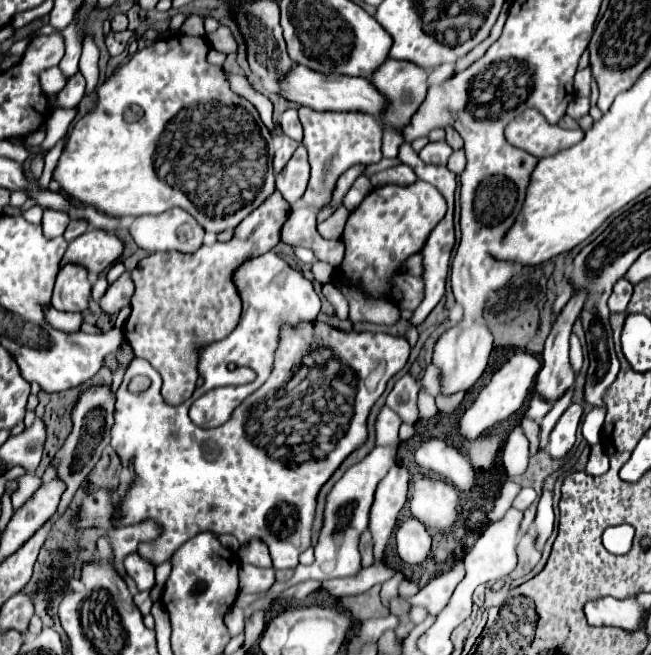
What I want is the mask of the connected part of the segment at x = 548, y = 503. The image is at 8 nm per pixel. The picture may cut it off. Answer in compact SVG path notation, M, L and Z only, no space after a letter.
M544 489L542 497L540 497L540 501L538 501L538 511L536 511L534 527L536 527L536 547L542 551L546 539L552 535L552 527L554 527L552 493L550 493L548 489Z

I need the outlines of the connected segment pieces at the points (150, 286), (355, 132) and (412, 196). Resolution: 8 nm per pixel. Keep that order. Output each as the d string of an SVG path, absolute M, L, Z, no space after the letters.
M274 191L236 227L230 241L202 245L194 253L152 253L130 273L136 291L124 335L134 347L134 355L144 357L160 373L162 397L170 405L180 405L192 395L202 347L228 337L236 329L242 315L242 301L232 277L244 261L268 253L280 241L280 225L286 221L288 211L290 205L286 199L280 191Z
M300 107L298 113L300 113L300 121L304 125L304 145L308 149L310 167L312 167L308 189L302 195L302 201L306 205L314 207L316 211L320 211L322 207L326 207L330 203L334 183L346 169L350 169L352 165L358 165L358 163L364 163L364 165L378 163L382 159L382 127L376 121L376 117L372 117L368 113L354 113L354 111L318 113L308 107Z
M424 181L414 185L384 185L372 189L366 199L350 213L342 241L346 255L340 273L358 281L374 297L388 297L388 277L400 273L400 263L414 253L420 253L428 233L446 213L446 201L440 191Z

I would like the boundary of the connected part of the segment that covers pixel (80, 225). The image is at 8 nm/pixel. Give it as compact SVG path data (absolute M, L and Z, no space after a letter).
M72 219L63 234L67 242L71 242L76 237L80 237L88 229L88 221L84 219Z

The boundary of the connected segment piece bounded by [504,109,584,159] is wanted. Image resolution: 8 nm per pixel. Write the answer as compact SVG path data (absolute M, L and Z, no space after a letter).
M526 109L506 125L504 135L510 145L538 159L538 157L558 153L560 149L572 147L584 137L584 131L560 129L558 125L546 123L544 115L538 109Z

